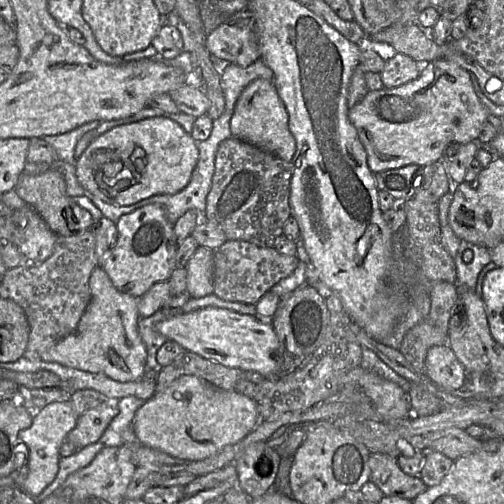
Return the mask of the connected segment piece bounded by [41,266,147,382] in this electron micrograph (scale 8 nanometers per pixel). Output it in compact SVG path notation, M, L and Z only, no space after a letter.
M100 266L92 271L89 288L91 299L76 330L44 351L41 360L101 373L119 382L140 380L145 373L147 350L138 332L137 298L119 291Z

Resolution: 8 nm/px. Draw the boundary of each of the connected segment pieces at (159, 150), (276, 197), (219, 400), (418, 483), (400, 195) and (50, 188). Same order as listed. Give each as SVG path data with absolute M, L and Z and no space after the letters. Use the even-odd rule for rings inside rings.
M152 117L100 135L77 160L76 177L86 192L106 204L129 206L155 195L173 195L183 190L198 158L197 142L180 124L169 118Z
M234 137L222 141L216 153L212 187L207 197L207 221L219 226L227 241L247 241L261 248L274 248L283 235L286 221L292 217L289 199L293 172L292 162L286 162L248 142Z
M184 375L145 401L136 412L133 430L145 447L176 458L200 461L243 440L259 421L253 399L236 390L215 387L197 376Z
M371 453L368 464L371 470L369 481L373 482L384 496L396 496L413 501L427 489L419 476L404 473L395 457Z
M407 165L399 169L387 170L375 174L377 189L389 193L397 202L403 202L415 194L412 181L420 166Z
M49 169L39 175L22 173L14 190L42 217L57 236L80 235L93 226L91 214L67 195L64 177L56 169Z

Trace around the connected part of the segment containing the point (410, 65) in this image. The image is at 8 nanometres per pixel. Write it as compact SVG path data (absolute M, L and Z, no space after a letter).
M395 54L385 62L380 77L384 88L394 89L415 80L428 62L418 63L403 54Z

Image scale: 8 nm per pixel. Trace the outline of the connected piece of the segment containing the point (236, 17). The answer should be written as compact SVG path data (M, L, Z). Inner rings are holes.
M247 10L231 14L211 33L206 47L210 54L224 62L247 67L260 58L254 19Z

